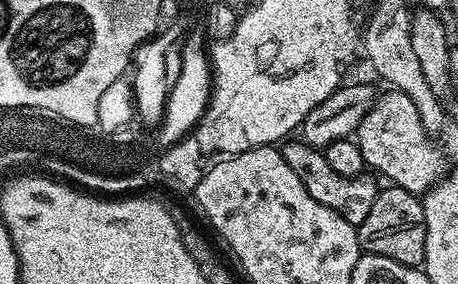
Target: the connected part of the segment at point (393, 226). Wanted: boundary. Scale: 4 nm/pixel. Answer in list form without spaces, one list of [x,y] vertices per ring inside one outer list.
[[[398,185],[379,189],[368,217],[359,224],[358,244],[369,255],[392,258],[410,267],[421,267],[426,258],[426,223],[421,199]]]

